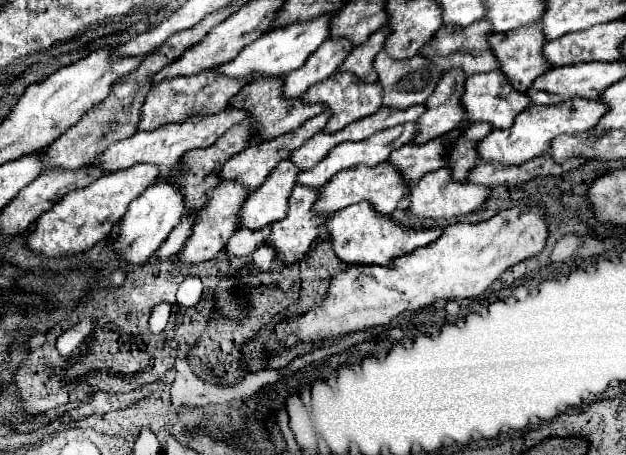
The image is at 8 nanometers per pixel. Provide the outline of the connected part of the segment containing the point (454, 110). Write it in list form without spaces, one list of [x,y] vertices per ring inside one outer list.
[[[455,68],[441,78],[437,90],[433,92],[433,98],[425,102],[427,112],[419,118],[421,132],[415,136],[415,144],[445,136],[461,124],[461,120],[465,118],[465,108],[461,106],[461,98],[465,94],[465,80],[467,76],[463,74],[463,70]]]

